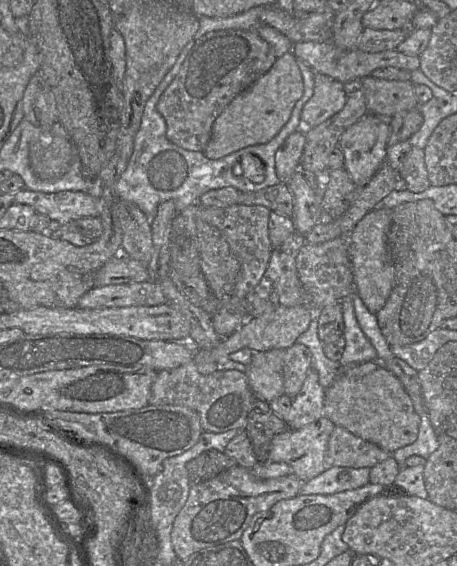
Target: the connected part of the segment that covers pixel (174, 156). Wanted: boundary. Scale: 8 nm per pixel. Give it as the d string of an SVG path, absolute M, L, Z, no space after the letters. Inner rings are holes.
M196 35L182 49L171 70L147 100L140 128L134 139L132 155L125 171L115 183L117 198L136 205L150 219L150 223L157 213L159 204L167 200L173 200L177 213L181 213L188 206L199 204L198 200L201 195L212 189L233 187L241 192L256 192L279 184L280 180L275 167L275 153L290 134L302 130L301 112L311 98L299 99L295 103L287 123L274 138L265 144L242 148L218 160L210 160L202 152L188 151L178 147L167 139L166 122L158 112L156 105L194 47L197 41ZM245 163L247 163L248 170L244 166Z

